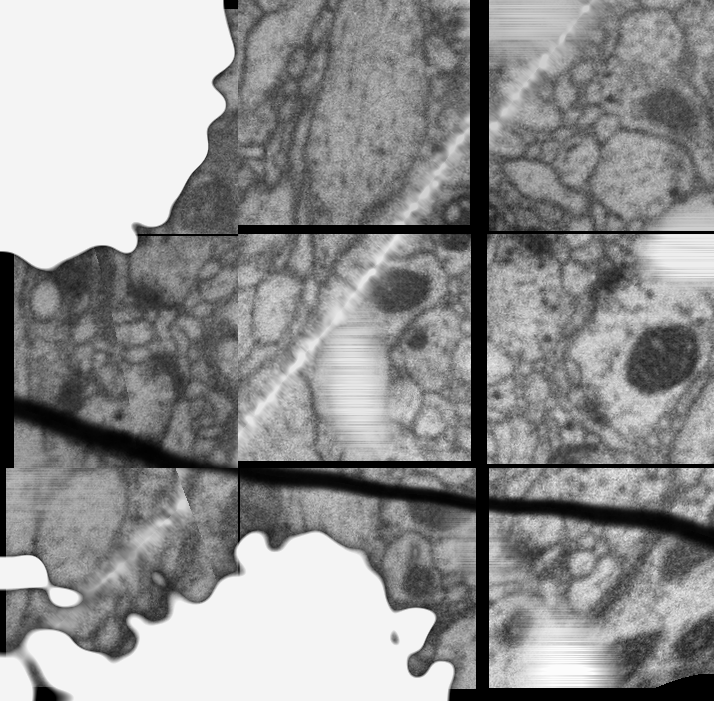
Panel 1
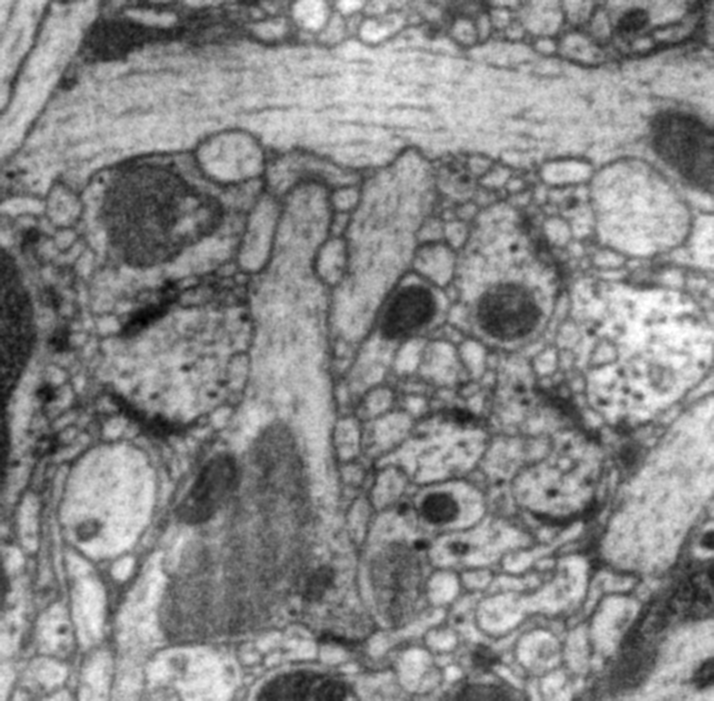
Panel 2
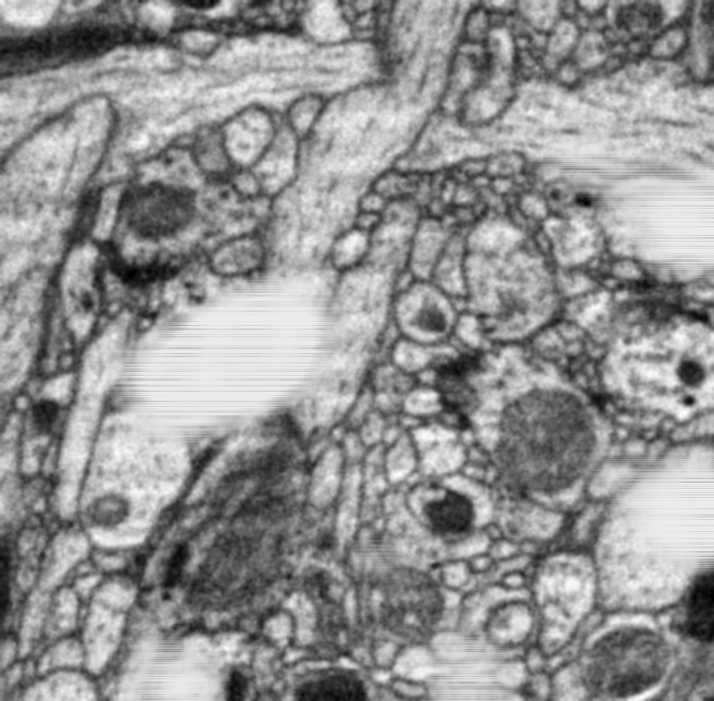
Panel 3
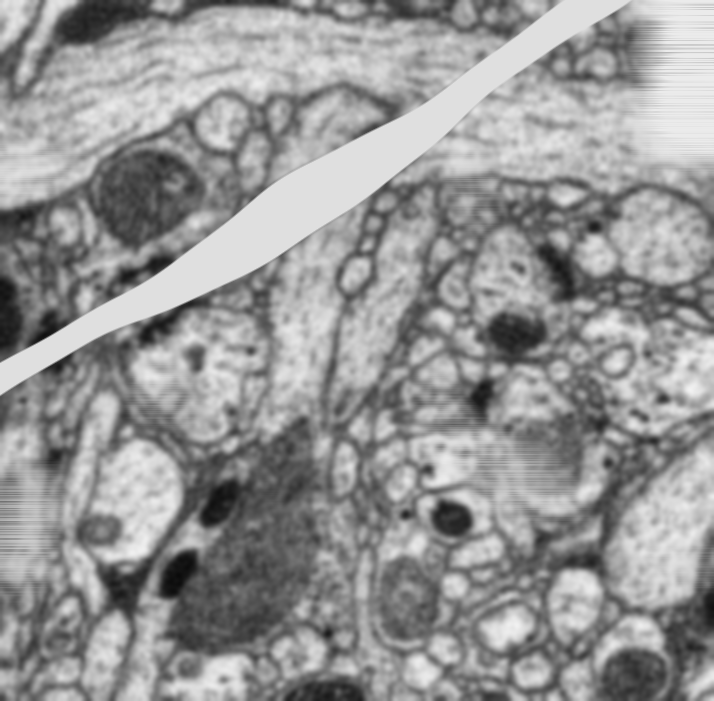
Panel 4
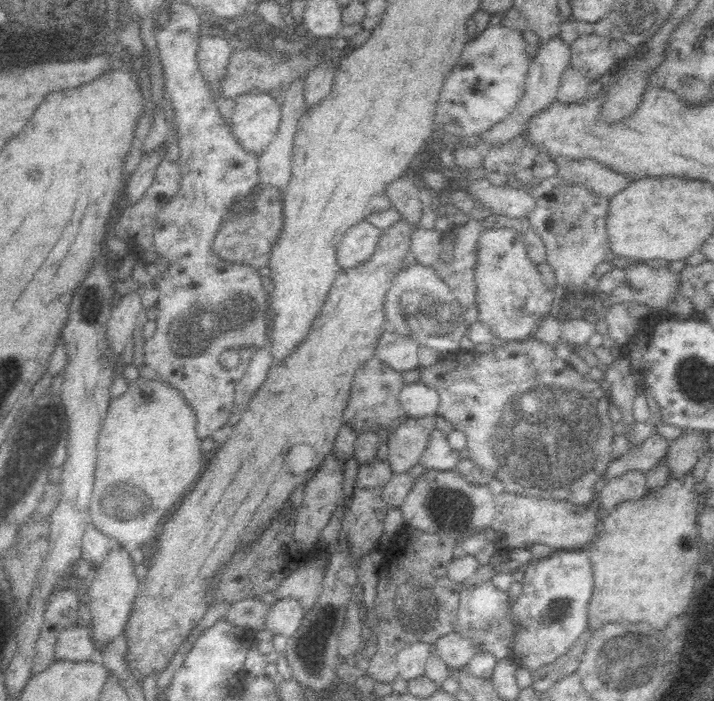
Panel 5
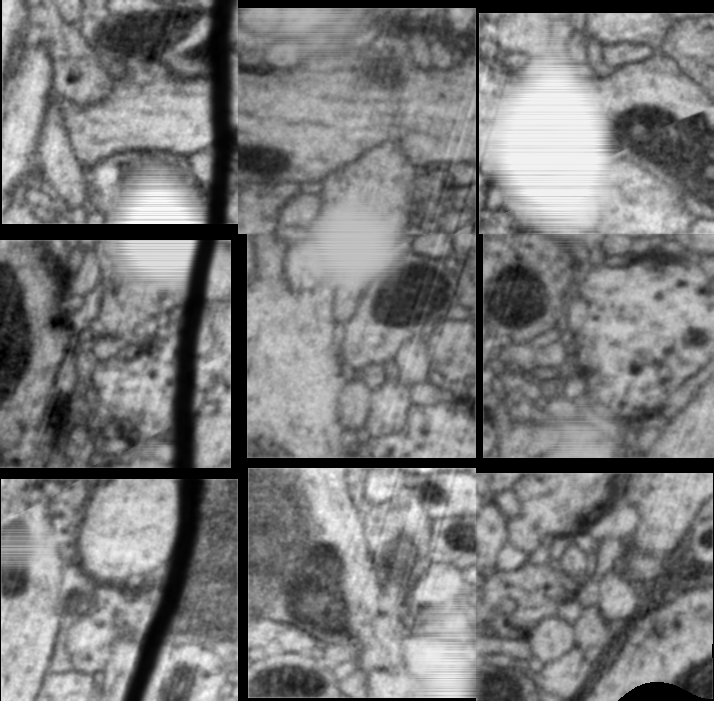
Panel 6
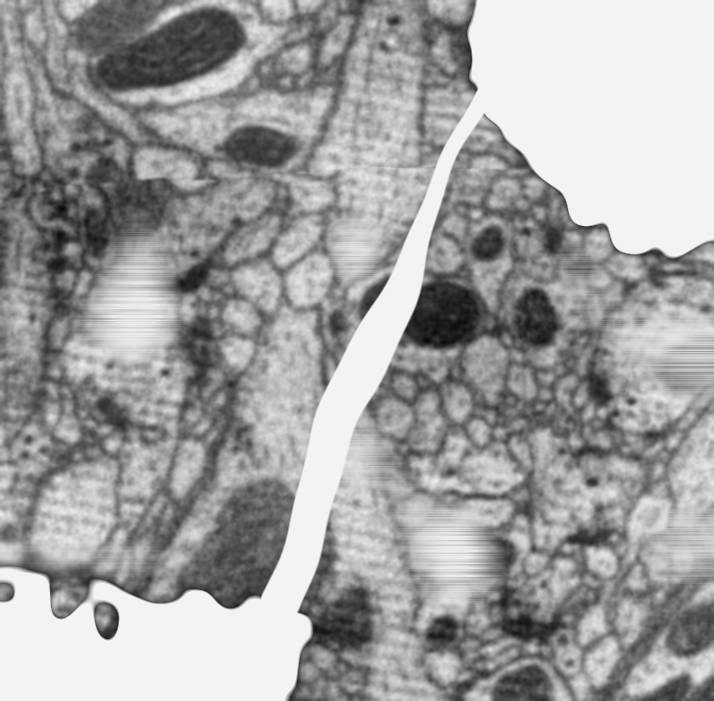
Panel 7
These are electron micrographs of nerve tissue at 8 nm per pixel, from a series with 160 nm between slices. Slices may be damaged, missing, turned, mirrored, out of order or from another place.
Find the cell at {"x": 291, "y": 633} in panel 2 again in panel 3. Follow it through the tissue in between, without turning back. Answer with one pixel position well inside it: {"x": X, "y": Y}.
{"x": 307, "y": 633}

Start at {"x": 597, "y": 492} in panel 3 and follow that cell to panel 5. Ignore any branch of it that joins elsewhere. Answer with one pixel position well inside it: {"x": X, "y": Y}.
{"x": 645, "y": 457}

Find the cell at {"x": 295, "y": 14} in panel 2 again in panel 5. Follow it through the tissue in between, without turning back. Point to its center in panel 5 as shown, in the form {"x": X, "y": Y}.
{"x": 323, "y": 18}

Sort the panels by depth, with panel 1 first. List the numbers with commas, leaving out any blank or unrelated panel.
1, 7, 6, 2, 4, 3, 5

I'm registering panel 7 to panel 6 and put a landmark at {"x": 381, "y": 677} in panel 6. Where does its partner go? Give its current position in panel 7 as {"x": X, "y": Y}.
{"x": 404, "y": 692}

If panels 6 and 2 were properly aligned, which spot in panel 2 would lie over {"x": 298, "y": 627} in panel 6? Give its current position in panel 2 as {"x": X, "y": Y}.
{"x": 298, "y": 639}

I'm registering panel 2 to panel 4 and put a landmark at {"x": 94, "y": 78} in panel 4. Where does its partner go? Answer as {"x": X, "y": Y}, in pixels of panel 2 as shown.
{"x": 105, "y": 95}

